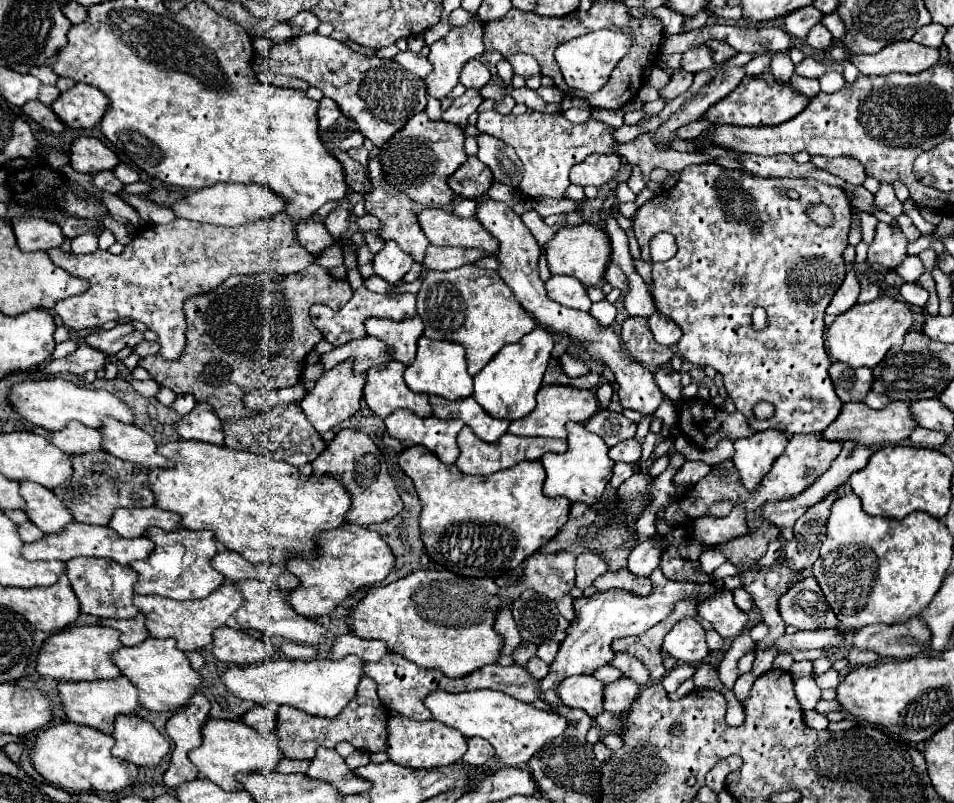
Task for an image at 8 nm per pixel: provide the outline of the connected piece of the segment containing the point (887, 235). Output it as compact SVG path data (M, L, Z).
M878 222L876 236L868 248L868 260L866 260L868 272L876 274L874 264L894 270L906 258L906 246L908 240L900 228L892 228L890 224Z

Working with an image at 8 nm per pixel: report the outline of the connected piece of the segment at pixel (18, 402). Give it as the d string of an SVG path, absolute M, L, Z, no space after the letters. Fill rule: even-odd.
M62 378L26 380L22 384L16 384L10 392L10 400L12 400L12 406L20 412L20 416L24 416L36 426L44 426L54 432L66 428L70 422L82 422L90 428L102 428L104 418L116 418L124 424L134 424L134 412L116 394L106 390L80 388Z

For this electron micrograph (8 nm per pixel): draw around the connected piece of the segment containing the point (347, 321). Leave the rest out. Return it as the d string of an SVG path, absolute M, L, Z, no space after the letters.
M360 286L352 292L352 298L346 302L346 306L332 310L324 304L316 304L310 308L310 318L314 322L314 326L322 332L324 340L330 342L332 346L342 346L354 338L362 338L366 336L364 330L364 320L370 316L380 316L380 318L392 318L392 320L404 320L410 316L416 316L416 296L414 294L376 294L370 292L366 286Z

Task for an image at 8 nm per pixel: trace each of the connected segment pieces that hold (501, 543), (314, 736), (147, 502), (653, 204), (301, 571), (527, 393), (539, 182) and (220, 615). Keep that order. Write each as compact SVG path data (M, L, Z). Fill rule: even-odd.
M424 446L406 448L398 466L414 480L422 502L420 534L428 556L444 570L460 576L500 578L522 560L538 552L568 522L570 502L564 496L548 498L542 492L542 462L520 462L490 476L462 474L454 464L444 464Z
M366 678L360 684L360 696L356 696L356 700L352 700L352 704L348 704L344 712L340 712L340 716L332 720L310 716L298 708L280 706L276 718L278 746L286 758L298 758L298 760L312 760L318 748L334 748L342 740L350 742L356 750L382 752L388 744L388 718L390 714L376 694L376 682L372 678Z
M104 450L70 456L70 460L74 466L72 480L66 480L64 484L60 484L60 488L54 488L52 492L70 508L76 522L94 524L94 526L100 522L102 526L108 526L114 510L118 508L156 506L156 498L148 482L148 468L124 462Z
M698 164L684 168L674 188L658 192L648 204L638 208L632 222L642 260L652 264L654 304L660 314L674 320L684 332L676 344L678 352L694 366L712 366L724 376L728 396L736 410L748 418L752 430L776 426L788 434L824 432L842 408L842 400L836 396L828 374L832 362L824 345L824 316L828 302L846 274L842 258L850 232L846 192L816 180L758 178L742 170L720 168L718 164ZM786 184L798 190L798 200L786 196ZM810 202L828 202L834 212L832 226L822 228L808 220L806 206ZM658 232L670 232L678 244L676 256L666 262L652 262L650 258L648 242ZM756 306L764 306L768 312L768 326L762 332L750 328L750 314ZM758 402L774 404L774 416L758 420L754 416Z
M344 524L336 530L322 532L316 538L320 548L318 560L288 560L288 570L300 578L300 586L288 594L288 602L302 616L332 614L340 602L364 586L380 584L396 564L396 556L378 532L366 526Z
M536 326L528 332L520 342L506 344L498 354L496 360L490 360L488 366L482 368L480 374L474 376L474 400L492 416L516 420L530 414L536 406L536 392L542 386L542 376L552 352L554 340L546 328Z
M490 110L490 112L478 114L476 126L498 138L504 138L504 142L516 150L518 158L524 164L524 176L518 190L524 198L530 198L530 200L536 200L540 196L562 198L566 194L566 188L570 186L566 182L568 182L568 172L572 164L582 162L590 154L616 154L616 144L618 144L618 140L614 138L616 128L594 118L586 120L584 124L572 124L560 112L502 116Z
M226 582L216 592L212 592L208 598L202 600L172 600L166 596L134 596L134 602L138 608L146 614L146 628L150 636L154 638L174 638L176 646L186 650L200 650L208 644L212 644L212 634L216 628L222 628L228 624L230 618L234 618L236 610L244 604L244 596L236 588L236 584Z

